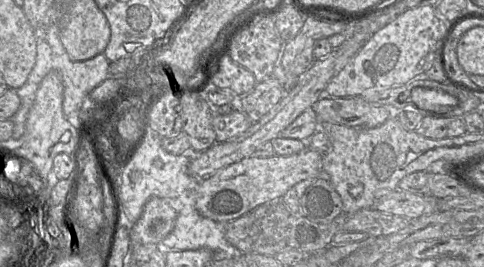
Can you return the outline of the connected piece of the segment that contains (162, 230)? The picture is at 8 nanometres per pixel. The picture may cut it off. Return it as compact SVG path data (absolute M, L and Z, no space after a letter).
M151 196L145 203L141 216L130 228L132 245L157 245L171 233L176 219L177 212L170 204L170 198Z

